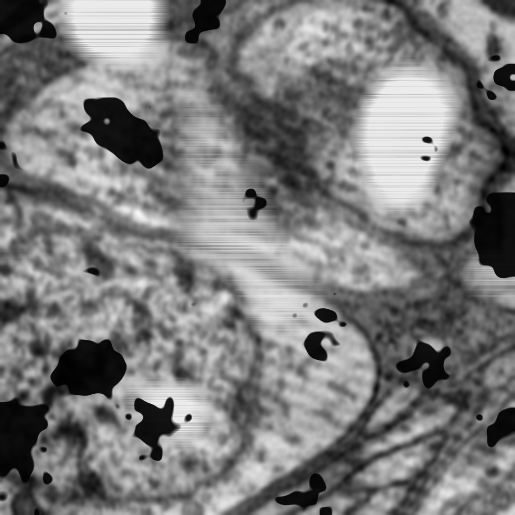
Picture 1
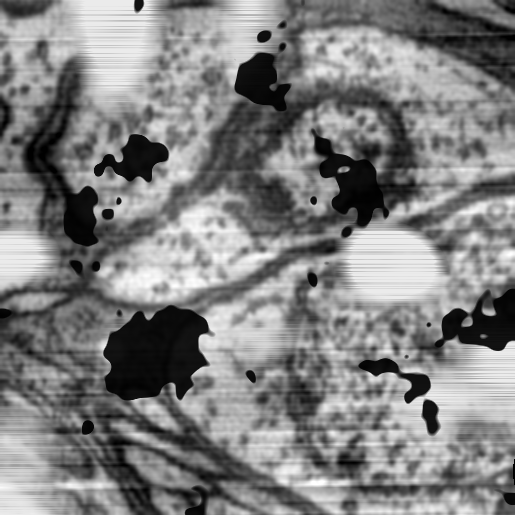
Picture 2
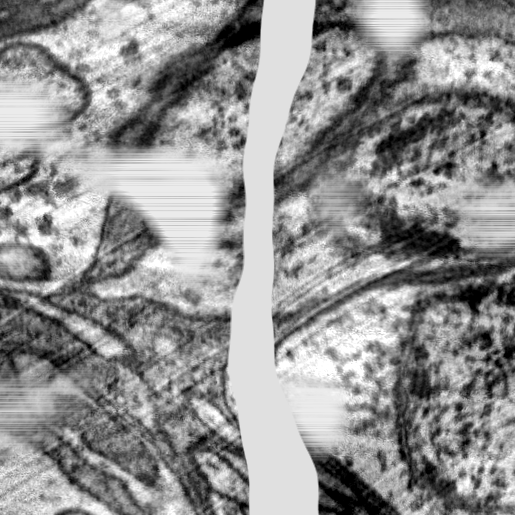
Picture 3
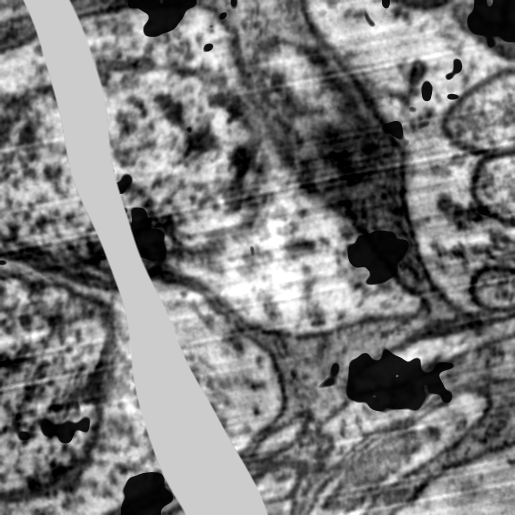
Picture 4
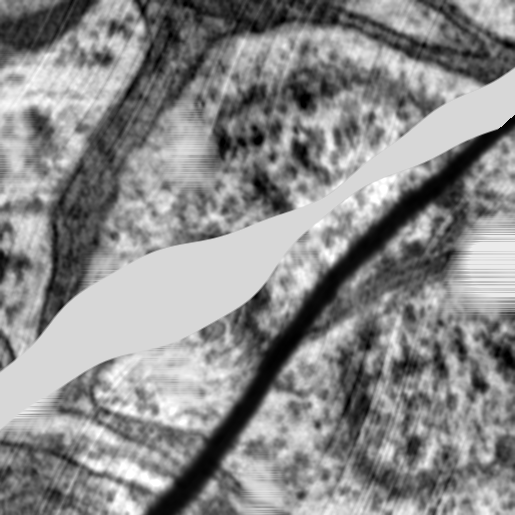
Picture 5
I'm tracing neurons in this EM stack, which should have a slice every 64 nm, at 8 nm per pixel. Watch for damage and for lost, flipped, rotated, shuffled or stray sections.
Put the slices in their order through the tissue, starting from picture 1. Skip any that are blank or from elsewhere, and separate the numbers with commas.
1, 2, 3, 4, 5

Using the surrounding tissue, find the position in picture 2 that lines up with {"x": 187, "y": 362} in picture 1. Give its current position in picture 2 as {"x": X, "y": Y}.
{"x": 354, "y": 356}

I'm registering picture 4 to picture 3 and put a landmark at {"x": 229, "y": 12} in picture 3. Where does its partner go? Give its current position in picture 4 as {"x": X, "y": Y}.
{"x": 330, "y": 17}

